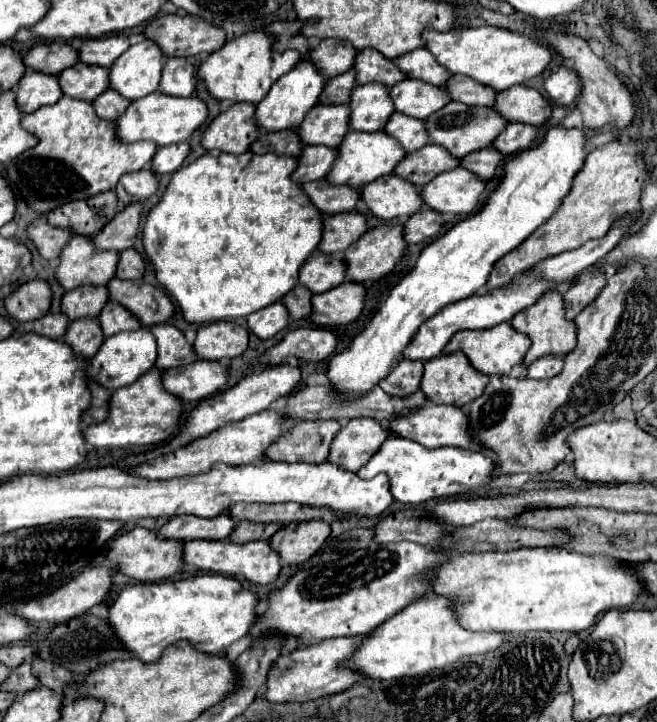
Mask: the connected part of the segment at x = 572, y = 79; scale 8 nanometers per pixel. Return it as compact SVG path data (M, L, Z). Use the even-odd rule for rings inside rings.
M560 66L558 72L548 76L548 80L544 82L544 90L552 104L572 106L580 94L580 80L576 78L576 74L572 70Z

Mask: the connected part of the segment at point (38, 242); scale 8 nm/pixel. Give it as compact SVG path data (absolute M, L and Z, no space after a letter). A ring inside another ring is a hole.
M44 218L44 222L40 222L40 224L36 224L36 222L30 224L30 226L26 228L26 232L28 232L30 240L34 242L38 254L40 254L42 258L46 258L46 260L58 258L60 250L64 248L64 244L66 244L68 238L70 238L70 232L68 232L68 230L50 226L50 224L46 222L46 218Z

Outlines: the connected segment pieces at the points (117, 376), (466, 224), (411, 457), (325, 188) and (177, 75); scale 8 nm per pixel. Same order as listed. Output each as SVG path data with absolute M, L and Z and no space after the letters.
M146 326L134 330L134 332L120 332L116 336L110 336L102 342L100 350L96 352L94 358L88 360L88 376L104 386L106 390L114 392L118 388L124 388L132 382L136 382L144 372L148 372L154 366L156 360L156 340L148 332Z
M550 126L534 148L508 158L484 208L434 238L418 256L416 266L390 290L368 326L352 338L348 348L332 356L328 378L336 390L350 396L368 392L388 376L394 364L398 364L400 352L426 318L434 316L450 302L476 294L486 284L492 264L518 248L560 208L564 196L572 188L574 176L584 166L588 138L590 134L586 128Z
M392 436L356 474L364 480L370 480L378 472L386 472L390 476L390 488L392 488L390 492L398 502L422 504L434 498L448 498L456 494L490 492L494 488L494 470L496 470L494 458L482 452L472 452L454 446L430 450L424 448L422 444L416 444L414 440Z
M316 180L316 182L302 184L302 190L324 216L332 216L338 212L350 212L356 208L356 202L360 198L360 194L354 188L332 186L328 180Z
M166 58L158 90L168 96L190 96L194 92L194 66L186 58Z

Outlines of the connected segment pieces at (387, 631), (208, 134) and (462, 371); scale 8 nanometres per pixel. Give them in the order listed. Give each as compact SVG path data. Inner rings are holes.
M426 596L412 602L402 612L386 620L368 634L360 650L352 658L352 666L364 672L368 678L392 680L400 676L418 676L442 666L448 666L464 656L492 652L504 642L502 632L468 632L460 628L456 612L452 612L452 600L446 596Z
M232 104L226 112L220 112L204 130L202 134L202 148L208 152L230 152L230 154L242 154L246 152L246 148L252 144L252 140L256 140L256 122L254 122L254 104Z
M450 352L450 354L442 354L438 358L424 362L424 376L422 376L420 388L428 396L428 400L436 404L464 406L466 402L482 396L488 380L490 380L488 376L484 376L482 372L476 372L476 368L468 364L468 358L462 352Z

